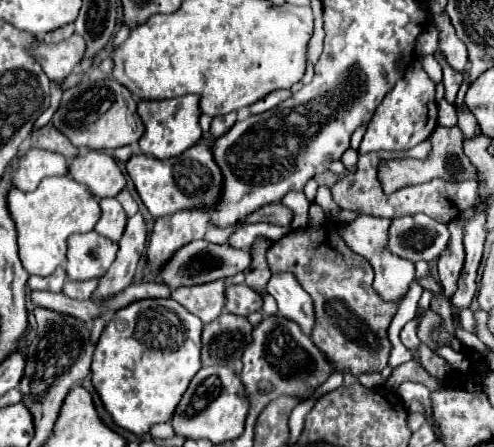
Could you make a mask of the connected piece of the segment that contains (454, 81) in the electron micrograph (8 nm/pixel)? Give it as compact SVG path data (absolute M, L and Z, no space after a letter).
M435 50L435 54L433 54L435 58L437 58L437 62L441 64L441 68L443 68L443 84L445 84L445 98L453 104L455 102L455 96L457 96L457 92L459 92L459 86L461 86L461 82L463 82L463 76L459 74L459 72L453 72L451 70L451 66L445 62L445 56L441 56L441 52L437 52Z

